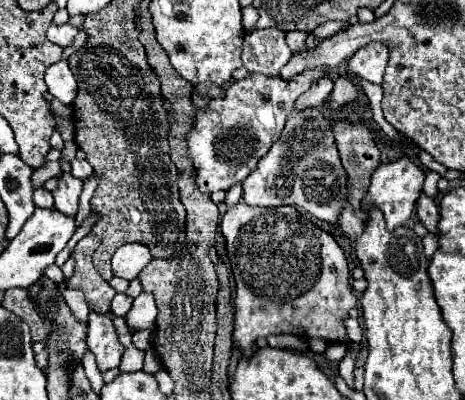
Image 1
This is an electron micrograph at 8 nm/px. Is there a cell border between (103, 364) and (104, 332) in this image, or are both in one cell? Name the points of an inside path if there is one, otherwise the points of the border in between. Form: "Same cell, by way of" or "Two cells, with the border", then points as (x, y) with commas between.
Same cell, by way of (101, 345)

